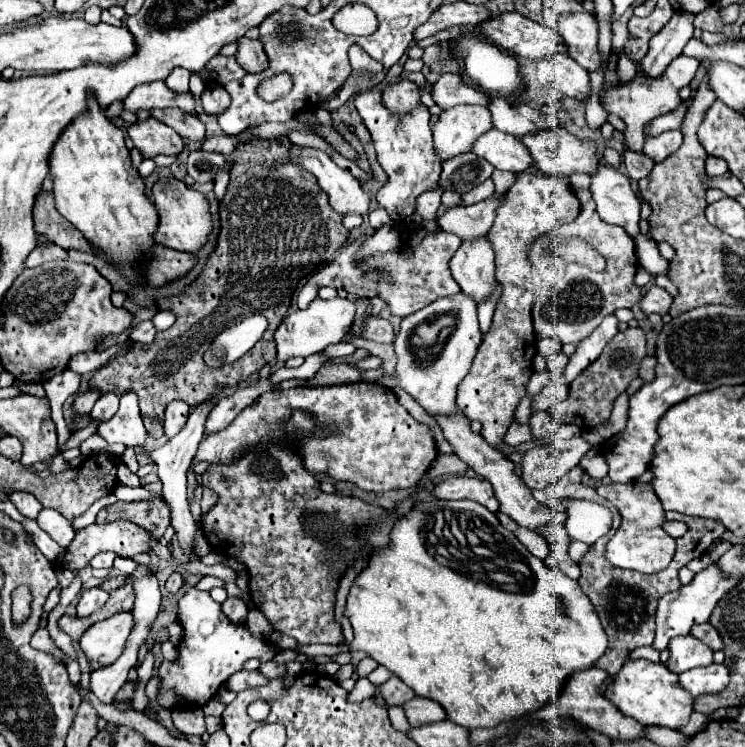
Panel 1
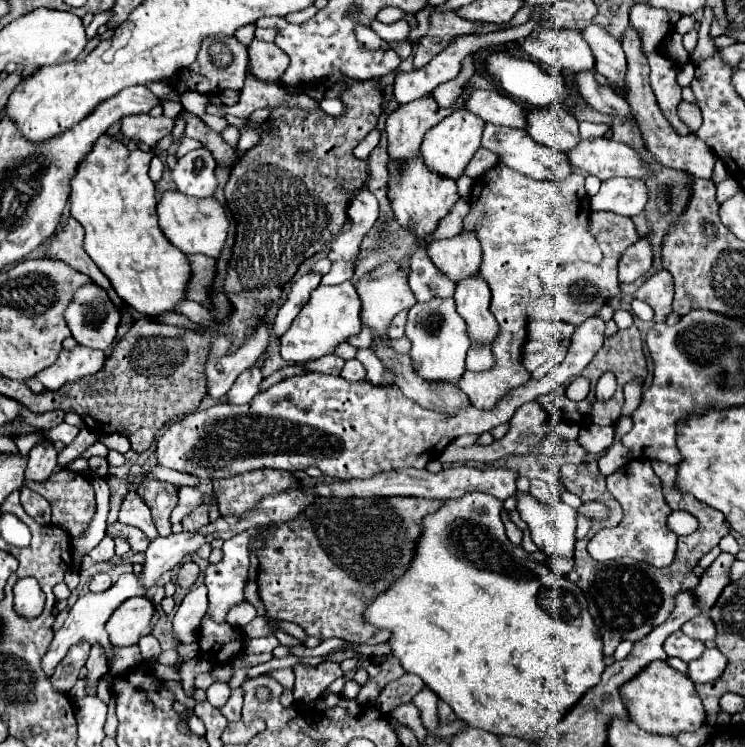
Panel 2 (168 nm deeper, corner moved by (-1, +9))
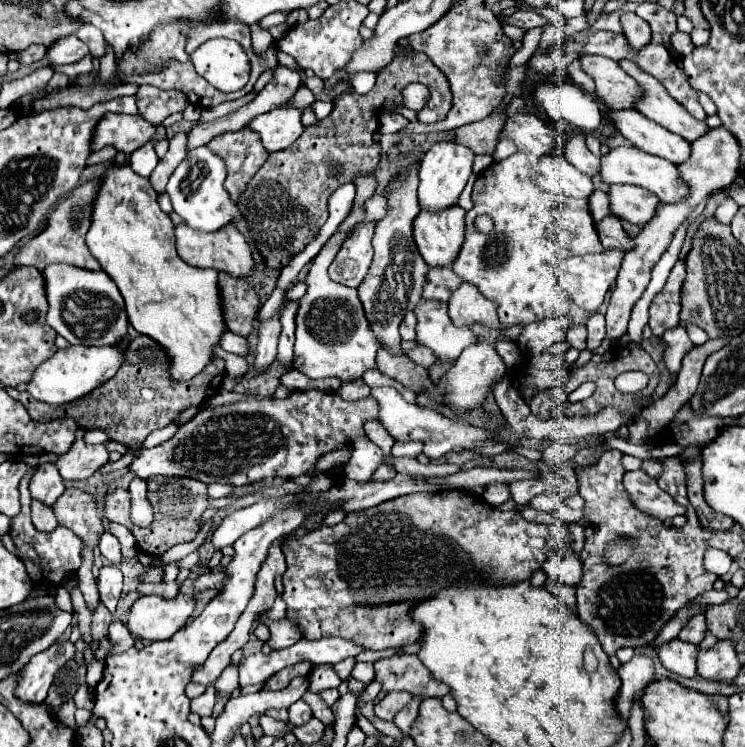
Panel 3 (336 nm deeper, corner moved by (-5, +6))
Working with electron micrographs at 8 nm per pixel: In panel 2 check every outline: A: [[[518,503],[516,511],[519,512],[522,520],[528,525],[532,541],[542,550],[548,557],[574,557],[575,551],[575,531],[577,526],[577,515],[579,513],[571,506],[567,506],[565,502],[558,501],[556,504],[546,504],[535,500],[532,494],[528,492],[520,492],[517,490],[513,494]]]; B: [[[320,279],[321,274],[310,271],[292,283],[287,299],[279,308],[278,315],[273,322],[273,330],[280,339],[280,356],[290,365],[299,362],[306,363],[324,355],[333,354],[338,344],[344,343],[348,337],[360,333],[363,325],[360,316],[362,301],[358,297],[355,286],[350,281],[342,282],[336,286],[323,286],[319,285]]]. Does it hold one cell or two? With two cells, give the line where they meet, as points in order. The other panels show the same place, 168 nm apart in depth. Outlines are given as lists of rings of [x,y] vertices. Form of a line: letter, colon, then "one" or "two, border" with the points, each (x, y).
A: one
B: two, border (319, 285), (309, 294), (304, 305), (279, 337)

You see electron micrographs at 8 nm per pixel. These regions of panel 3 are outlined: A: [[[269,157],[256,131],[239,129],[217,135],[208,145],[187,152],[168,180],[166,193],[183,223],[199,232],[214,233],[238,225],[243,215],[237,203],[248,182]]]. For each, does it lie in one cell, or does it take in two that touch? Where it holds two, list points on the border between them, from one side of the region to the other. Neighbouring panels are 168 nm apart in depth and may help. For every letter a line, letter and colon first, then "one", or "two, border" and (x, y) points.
A: two, border (204, 146), (213, 151), (225, 165), (226, 176), (223, 187), (228, 197), (236, 204)

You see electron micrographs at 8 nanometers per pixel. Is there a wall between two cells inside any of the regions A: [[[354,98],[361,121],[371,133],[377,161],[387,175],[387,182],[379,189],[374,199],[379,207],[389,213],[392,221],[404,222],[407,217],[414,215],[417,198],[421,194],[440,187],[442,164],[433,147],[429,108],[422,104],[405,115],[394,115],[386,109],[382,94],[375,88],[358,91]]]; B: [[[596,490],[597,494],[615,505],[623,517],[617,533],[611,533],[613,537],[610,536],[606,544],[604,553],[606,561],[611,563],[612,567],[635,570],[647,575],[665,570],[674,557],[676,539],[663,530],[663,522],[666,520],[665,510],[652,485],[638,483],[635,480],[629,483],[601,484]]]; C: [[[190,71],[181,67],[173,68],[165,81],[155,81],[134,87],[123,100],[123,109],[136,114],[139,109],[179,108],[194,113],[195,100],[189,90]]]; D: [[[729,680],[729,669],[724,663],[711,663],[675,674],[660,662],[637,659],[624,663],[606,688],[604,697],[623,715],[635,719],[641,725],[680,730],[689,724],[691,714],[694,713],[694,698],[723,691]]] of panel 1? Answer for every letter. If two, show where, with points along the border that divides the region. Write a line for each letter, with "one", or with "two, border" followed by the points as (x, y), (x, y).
A: one
B: one
C: two, border (164, 81), (169, 88), (179, 94), (189, 92)
D: two, border (678, 674), (679, 683), (694, 697)

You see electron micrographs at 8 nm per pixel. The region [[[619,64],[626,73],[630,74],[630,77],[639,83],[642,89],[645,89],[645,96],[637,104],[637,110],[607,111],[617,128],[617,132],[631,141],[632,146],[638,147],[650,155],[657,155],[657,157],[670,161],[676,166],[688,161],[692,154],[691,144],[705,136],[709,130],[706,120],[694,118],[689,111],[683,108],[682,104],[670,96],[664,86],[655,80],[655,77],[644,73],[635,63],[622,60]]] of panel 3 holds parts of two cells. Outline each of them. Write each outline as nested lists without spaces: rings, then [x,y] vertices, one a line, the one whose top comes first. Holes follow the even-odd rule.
[[[622,60],[619,64],[642,89],[645,89],[644,99],[637,104],[637,110],[642,115],[665,127],[671,133],[686,139],[690,144],[705,136],[709,130],[706,120],[694,118],[682,104],[670,96],[655,77],[644,73],[629,60]]]
[[[628,109],[619,112],[608,110],[607,112],[617,132],[631,141],[632,146],[650,155],[657,155],[676,166],[690,159],[692,148],[689,141],[648,119],[639,110]]]

